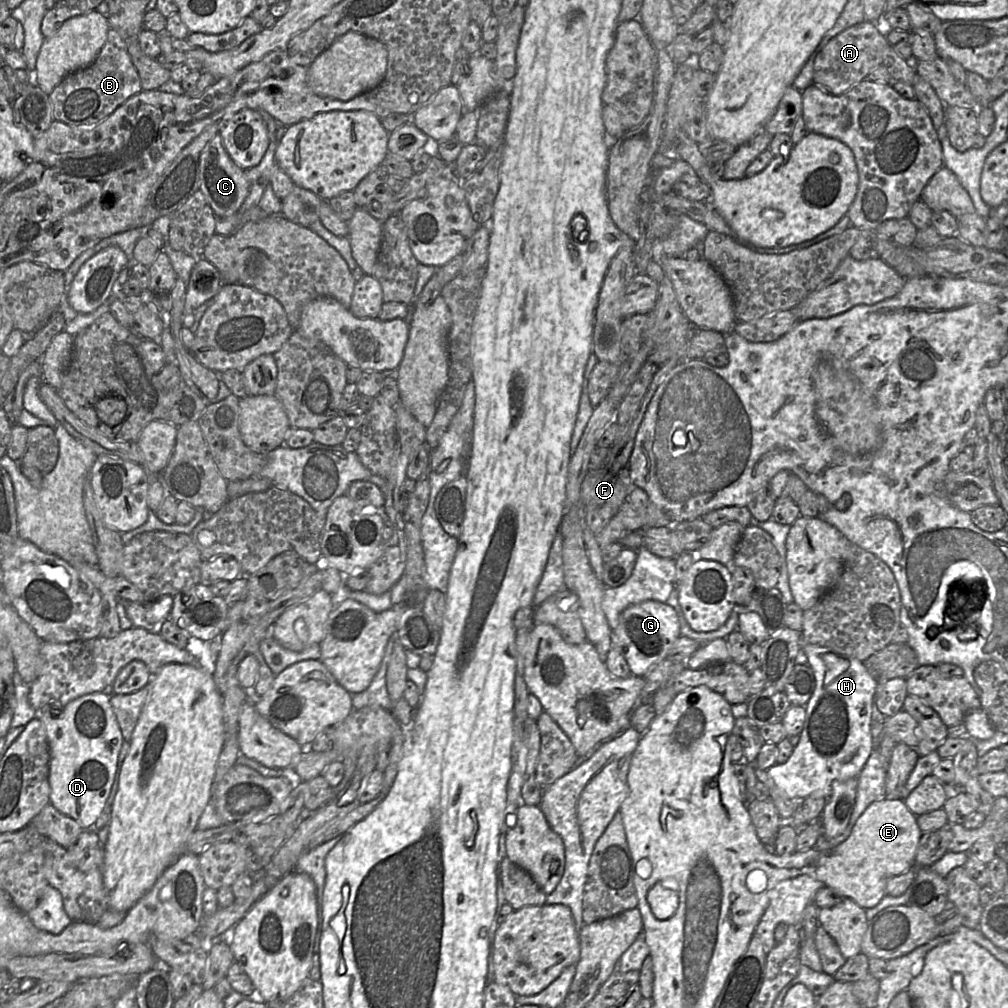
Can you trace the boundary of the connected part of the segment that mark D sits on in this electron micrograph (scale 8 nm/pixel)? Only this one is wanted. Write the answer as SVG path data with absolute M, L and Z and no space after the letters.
M94 692L70 701L58 714L50 707L36 711L45 725L50 747L50 803L83 829L95 824L104 810L124 738L110 696Z

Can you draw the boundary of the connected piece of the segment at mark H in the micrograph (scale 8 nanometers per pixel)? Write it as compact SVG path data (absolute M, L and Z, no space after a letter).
M802 643L802 650L808 659L808 664L814 673L815 689L807 704L806 715L800 740L794 747L789 759L783 764L775 764L767 769L768 775L775 785L792 801L805 798L829 798L833 781L846 781L858 778L869 756L876 747L871 734L872 706L876 703L876 681L867 671L863 662L837 654L832 650L815 644Z

